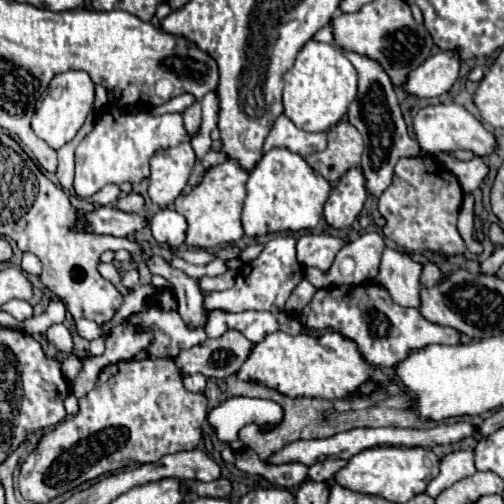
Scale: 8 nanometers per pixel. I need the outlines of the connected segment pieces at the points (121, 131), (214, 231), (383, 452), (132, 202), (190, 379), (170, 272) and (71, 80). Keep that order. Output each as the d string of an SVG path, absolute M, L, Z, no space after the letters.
M148 104L144 112L132 114L132 112L118 112L116 116L110 116L112 112L104 112L98 116L92 132L88 132L84 136L84 140L78 144L76 148L76 178L74 178L74 190L78 196L88 198L94 192L98 192L102 186L106 184L138 184L142 180L146 180L150 176L150 158L164 148L172 148L176 144L188 142L190 134L186 132L184 124L182 124L182 114L162 114L162 116L154 116L150 110L154 106Z
M222 162L216 168L210 168L204 180L186 196L176 198L174 208L180 212L188 222L186 244L192 248L216 248L220 244L238 242L244 236L240 214L246 198L246 180L248 172L240 168L236 162Z
M370 448L352 456L348 464L336 472L334 480L354 492L382 496L390 502L408 502L426 490L428 482L438 474L438 468L440 458L430 448Z
M130 192L126 196L120 196L116 206L120 210L124 210L124 212L138 212L138 210L144 208L144 198L140 194L136 194L136 192Z
M190 374L190 376L182 376L184 388L190 392L204 392L206 388L206 378L202 374Z
M152 256L148 260L148 268L152 270L152 274L164 276L174 286L176 300L178 300L178 314L182 316L184 324L188 328L202 328L204 326L204 306L202 306L204 294L200 292L198 282L184 276L184 272L172 268L164 258L158 258L158 256Z
M68 70L50 80L46 96L40 100L36 114L32 118L32 128L38 138L42 138L48 146L58 150L76 136L76 132L82 128L92 108L94 108L94 82L84 70Z

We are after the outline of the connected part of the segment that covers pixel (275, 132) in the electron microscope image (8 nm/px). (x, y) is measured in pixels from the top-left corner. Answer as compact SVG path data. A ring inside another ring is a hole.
M284 114L274 122L266 142L264 142L264 150L272 150L272 148L286 148L290 152L300 154L302 158L320 152L326 148L326 134L312 134L312 132L304 132L298 130Z

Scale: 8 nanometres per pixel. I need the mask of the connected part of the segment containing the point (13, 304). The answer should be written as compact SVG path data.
M10 300L10 302L6 302L6 304L2 306L2 310L8 312L8 314L12 314L12 316L14 316L16 320L20 320L20 322L32 316L32 306L30 306L26 300Z

